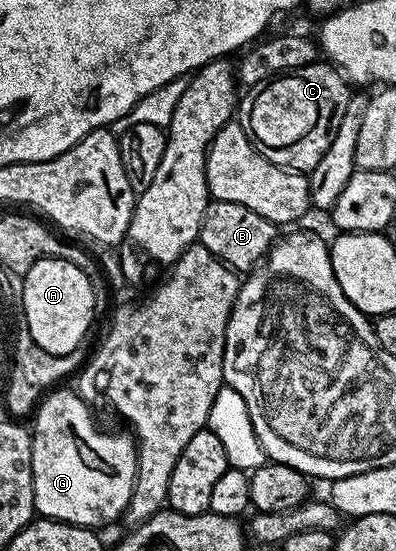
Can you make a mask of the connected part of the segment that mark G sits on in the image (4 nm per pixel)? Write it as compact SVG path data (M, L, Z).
M65 387L54 388L36 406L32 418L33 508L50 521L86 527L109 525L129 505L137 474L137 446L128 432L100 433L85 406L86 398L61 388Z

